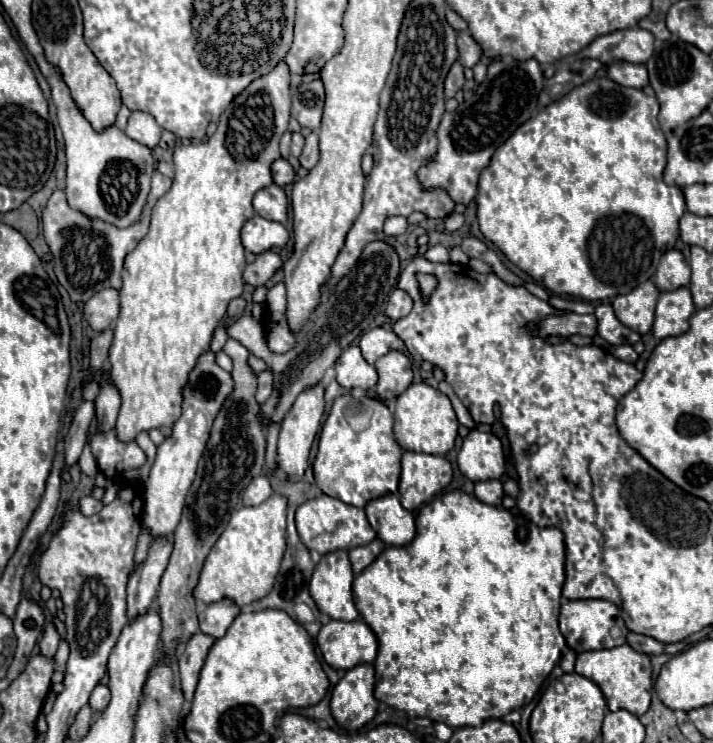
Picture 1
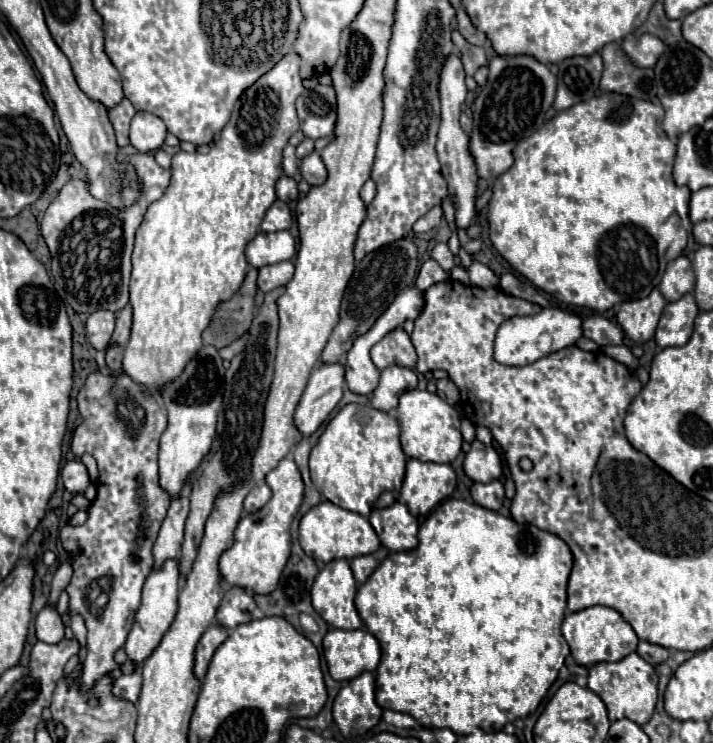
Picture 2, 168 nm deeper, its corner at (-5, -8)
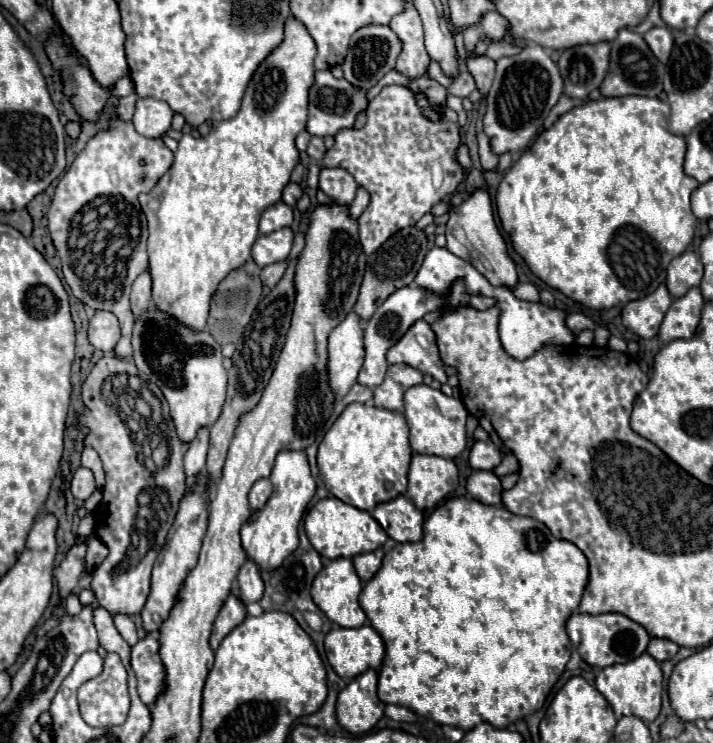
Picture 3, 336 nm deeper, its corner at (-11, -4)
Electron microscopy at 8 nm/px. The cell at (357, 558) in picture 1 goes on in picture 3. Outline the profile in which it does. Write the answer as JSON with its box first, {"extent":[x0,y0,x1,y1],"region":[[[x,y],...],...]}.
{"extent":[352,553,382,581],"region":[[[362,553],[362,555],[356,555],[352,561],[354,561],[356,573],[362,581],[370,581],[382,563],[380,553]]]}

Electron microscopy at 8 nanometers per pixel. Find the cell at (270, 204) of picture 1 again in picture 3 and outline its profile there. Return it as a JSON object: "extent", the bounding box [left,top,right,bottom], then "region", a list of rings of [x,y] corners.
{"extent":[260,201,292,233],"region":[[[278,201],[274,203],[272,207],[268,207],[264,213],[262,213],[262,219],[260,219],[260,233],[272,233],[276,229],[282,229],[282,227],[288,227],[292,225],[292,207],[288,207],[284,201]]]}

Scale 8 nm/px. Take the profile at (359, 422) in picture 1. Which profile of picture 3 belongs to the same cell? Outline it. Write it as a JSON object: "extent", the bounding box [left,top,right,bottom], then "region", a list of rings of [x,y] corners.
{"extent":[318,403,410,511],"region":[[[350,403],[318,447],[318,469],[332,495],[362,511],[372,511],[378,503],[406,493],[410,457],[408,425],[402,413]]]}

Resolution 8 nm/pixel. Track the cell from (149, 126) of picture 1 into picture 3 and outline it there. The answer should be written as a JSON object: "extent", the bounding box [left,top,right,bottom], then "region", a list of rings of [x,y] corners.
{"extent":[134,97,172,139],"region":[[[154,97],[138,99],[134,113],[134,129],[148,139],[164,137],[172,123],[172,109],[164,101],[156,101]]]}

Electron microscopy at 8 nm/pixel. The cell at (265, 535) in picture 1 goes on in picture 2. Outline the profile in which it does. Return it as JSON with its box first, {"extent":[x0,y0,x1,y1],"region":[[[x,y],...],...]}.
{"extent":[220,459,304,595],"region":[[[282,459],[268,475],[266,483],[272,489],[270,501],[256,513],[240,519],[234,531],[234,545],[220,557],[220,573],[226,583],[250,589],[252,593],[268,595],[276,589],[280,573],[290,557],[290,525],[304,499],[304,481],[292,459]]]}

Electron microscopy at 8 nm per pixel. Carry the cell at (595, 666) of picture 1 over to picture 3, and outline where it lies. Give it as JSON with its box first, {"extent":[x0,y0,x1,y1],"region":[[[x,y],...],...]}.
{"extent":[596,653,662,721],"region":[[[642,653],[640,657],[636,657],[628,663],[616,663],[616,665],[604,667],[596,677],[596,689],[606,697],[606,701],[612,705],[612,709],[618,717],[624,711],[630,711],[632,715],[640,717],[642,721],[654,721],[660,713],[660,695],[662,695],[660,663],[654,657],[650,657],[648,653]]]}

